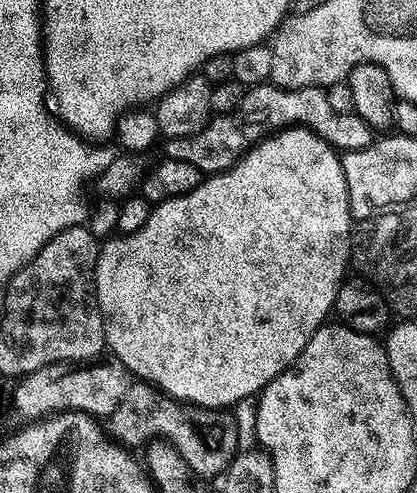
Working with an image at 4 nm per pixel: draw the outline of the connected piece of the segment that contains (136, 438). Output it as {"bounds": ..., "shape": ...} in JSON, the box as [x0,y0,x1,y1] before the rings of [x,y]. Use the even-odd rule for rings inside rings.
{"bounds":[110,381,236,477],"shape":[[[134,381],[130,389],[126,389],[126,397],[122,397],[118,409],[114,409],[114,413],[110,416],[110,423],[112,423],[112,433],[117,441],[125,443],[128,447],[140,449],[149,441],[159,437],[172,443],[174,449],[182,453],[196,476],[220,477],[223,476],[225,468],[228,467],[235,454],[236,433],[235,430],[228,430],[228,433],[221,437],[218,449],[210,449],[203,440],[204,434],[208,431],[203,419],[208,419],[211,415],[214,415],[213,408],[200,407],[197,403],[184,403],[180,399],[164,394],[161,390],[159,393],[154,393],[151,383]],[[146,391],[150,393],[148,397],[146,397]]]}

